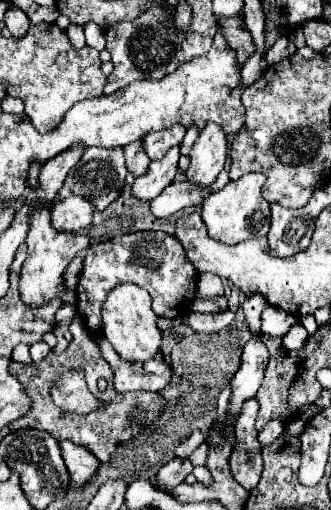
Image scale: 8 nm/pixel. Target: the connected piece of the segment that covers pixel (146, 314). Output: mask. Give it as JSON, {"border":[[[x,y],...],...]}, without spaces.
{"border":[[[120,283],[114,287],[106,301],[102,303],[102,331],[104,337],[112,343],[116,353],[122,359],[130,361],[146,361],[152,359],[160,349],[160,331],[156,327],[156,315],[150,307],[150,295],[134,285],[134,283]]]}

